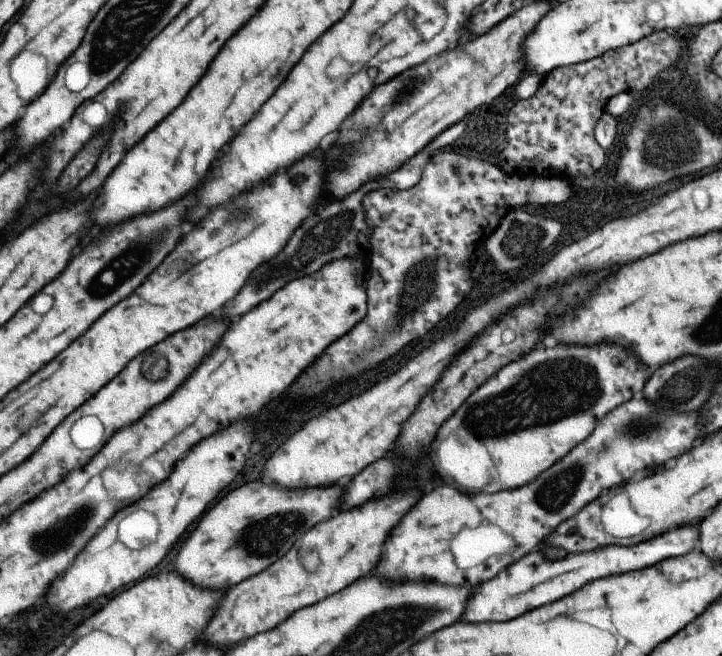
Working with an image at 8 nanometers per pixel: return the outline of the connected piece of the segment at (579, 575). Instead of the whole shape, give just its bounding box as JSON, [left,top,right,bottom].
[461,524,697,623]

